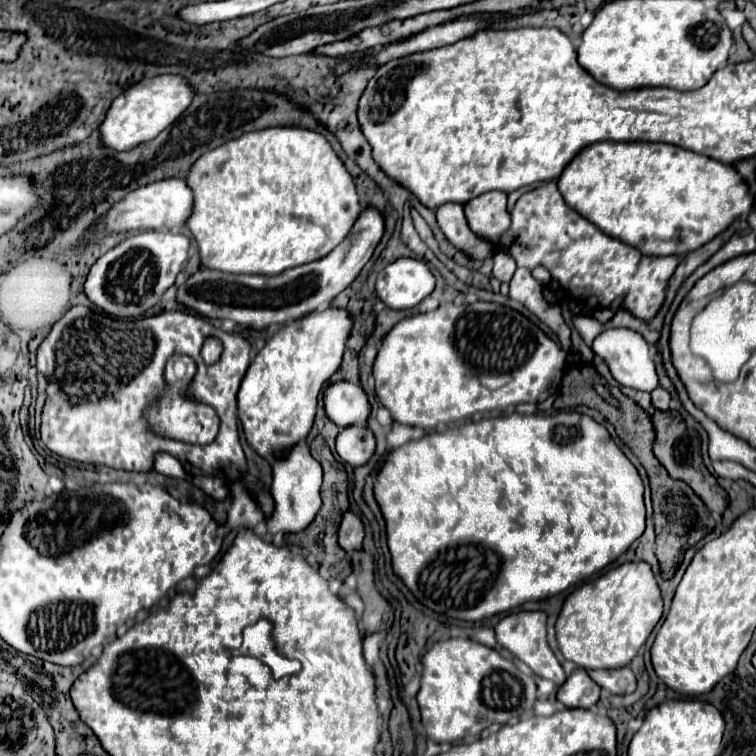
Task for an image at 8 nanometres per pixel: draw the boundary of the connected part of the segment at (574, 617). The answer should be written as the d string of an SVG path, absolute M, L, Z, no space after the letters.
M630 561L580 585L566 597L554 623L558 649L580 669L618 669L634 659L660 617L662 597L650 565Z

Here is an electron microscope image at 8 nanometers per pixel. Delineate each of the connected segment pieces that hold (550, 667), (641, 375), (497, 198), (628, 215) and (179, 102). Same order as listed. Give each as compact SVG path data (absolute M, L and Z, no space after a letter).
M518 611L518 613L510 613L502 621L498 621L498 625L494 627L494 633L496 633L498 645L508 649L516 659L524 661L534 671L534 675L538 675L542 679L550 679L558 687L566 681L562 665L558 663L556 655L552 653L552 649L546 643L546 613L544 611Z
M606 329L604 333L600 333L594 343L592 343L592 351L604 359L604 363L608 365L612 377L618 381L618 385L622 387L630 387L630 389L638 389L638 391L652 391L658 387L658 375L656 375L656 367L654 361L648 355L648 343L644 341L644 337L638 331L632 329Z
M490 191L464 205L464 213L472 233L494 241L510 229L510 213L506 207L506 193Z
M600 141L582 149L562 171L558 191L564 201L598 229L616 237L644 255L686 255L722 233L736 217L752 209L752 195L732 165L724 165L706 155L680 149L668 143L614 143Z
M160 75L152 79L142 79L140 83L126 89L120 97L116 97L114 103L110 105L106 119L98 129L102 147L114 151L126 151L146 141L152 141L154 137L158 137L158 133L162 133L162 129L174 123L174 119L190 105L192 97L194 91L190 89L190 85L186 85L182 77Z

